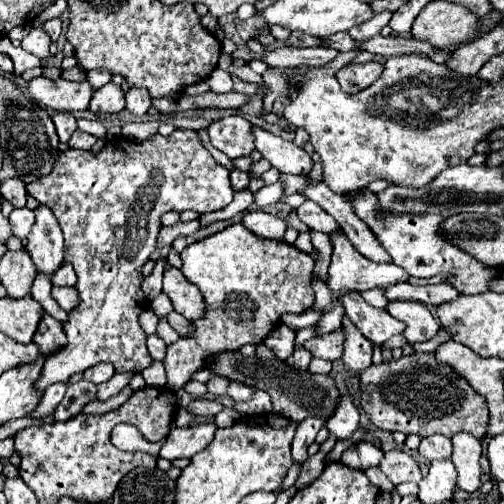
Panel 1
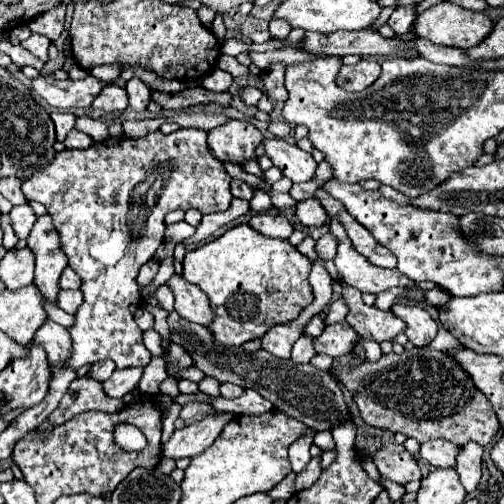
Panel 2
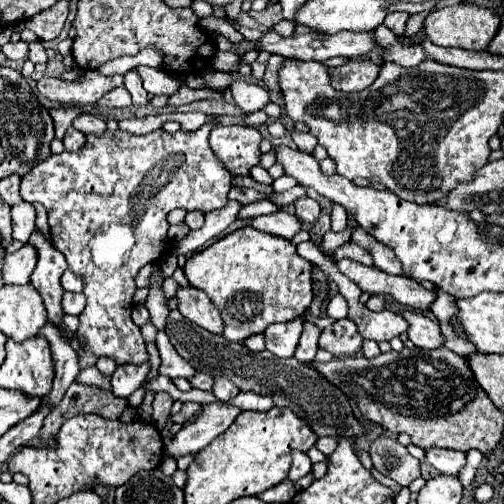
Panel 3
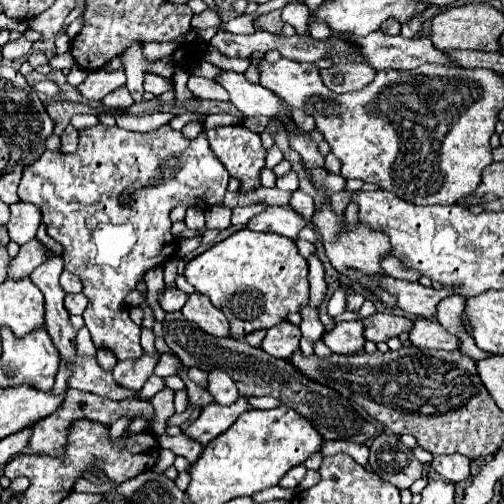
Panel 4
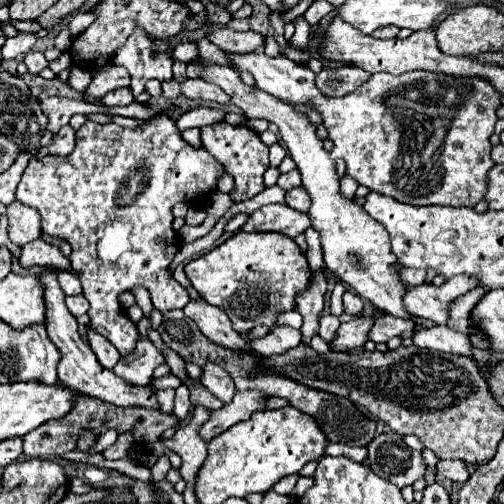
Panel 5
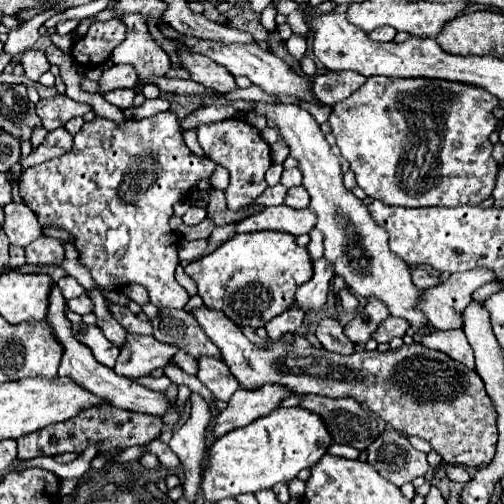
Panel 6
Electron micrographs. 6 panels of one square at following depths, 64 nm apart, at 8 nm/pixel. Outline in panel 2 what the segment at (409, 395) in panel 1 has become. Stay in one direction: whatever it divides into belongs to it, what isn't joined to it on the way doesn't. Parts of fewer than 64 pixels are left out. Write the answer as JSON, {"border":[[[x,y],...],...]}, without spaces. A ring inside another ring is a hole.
{"border":[[[428,348],[404,350],[400,356],[390,352],[378,362],[362,362],[354,368],[344,366],[338,370],[338,378],[354,394],[358,408],[364,410],[364,422],[392,434],[402,432],[418,442],[446,438],[456,446],[468,440],[488,446],[500,430],[492,404],[488,414],[488,398],[476,390],[470,376],[444,352]]]}

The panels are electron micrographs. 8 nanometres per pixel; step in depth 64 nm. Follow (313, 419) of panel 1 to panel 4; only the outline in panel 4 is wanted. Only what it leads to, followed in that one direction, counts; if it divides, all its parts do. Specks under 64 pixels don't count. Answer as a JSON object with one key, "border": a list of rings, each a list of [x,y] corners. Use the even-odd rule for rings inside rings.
{"border":[[[296,464],[296,468],[292,468],[284,476],[284,480],[280,480],[280,486],[282,488],[296,488],[304,476],[306,476],[306,466],[304,464]]]}

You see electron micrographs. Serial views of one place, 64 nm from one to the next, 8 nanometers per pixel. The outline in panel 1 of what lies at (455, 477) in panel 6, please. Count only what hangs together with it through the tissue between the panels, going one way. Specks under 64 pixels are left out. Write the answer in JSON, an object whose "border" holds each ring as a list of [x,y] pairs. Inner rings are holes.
{"border":[[[434,434],[434,436],[426,436],[422,438],[418,452],[428,458],[428,460],[438,460],[438,458],[450,458],[452,456],[452,442],[446,436]]]}

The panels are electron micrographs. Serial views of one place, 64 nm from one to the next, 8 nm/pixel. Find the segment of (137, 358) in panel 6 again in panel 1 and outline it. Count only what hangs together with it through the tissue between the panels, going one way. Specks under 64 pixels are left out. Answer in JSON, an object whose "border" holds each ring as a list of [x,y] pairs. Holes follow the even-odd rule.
{"border":[[[114,374],[108,382],[104,382],[104,384],[98,386],[98,396],[96,396],[96,400],[102,400],[102,402],[104,402],[104,400],[120,394],[120,390],[122,390],[126,384],[130,384],[130,376],[132,376],[132,374]]]}

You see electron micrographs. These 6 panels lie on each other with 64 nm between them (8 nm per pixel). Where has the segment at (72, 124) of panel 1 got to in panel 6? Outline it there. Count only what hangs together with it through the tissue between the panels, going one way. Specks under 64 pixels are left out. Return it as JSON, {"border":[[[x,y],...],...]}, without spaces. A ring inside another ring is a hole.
{"border":[[[54,96],[54,98],[44,98],[36,104],[36,112],[38,116],[42,118],[42,124],[44,128],[50,132],[50,130],[56,130],[60,126],[66,126],[66,122],[70,118],[76,118],[76,116],[84,116],[86,112],[90,112],[92,108],[88,104],[82,104],[82,102],[76,102],[68,96]]]}

